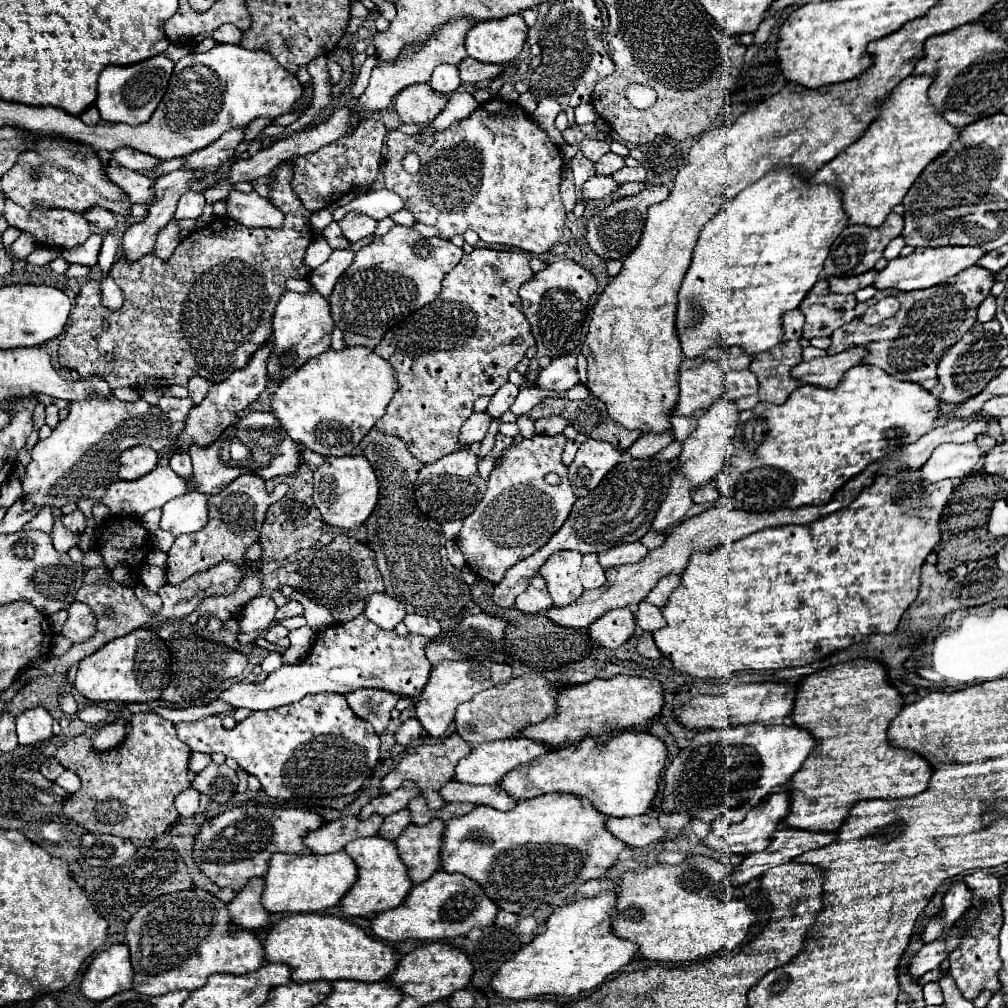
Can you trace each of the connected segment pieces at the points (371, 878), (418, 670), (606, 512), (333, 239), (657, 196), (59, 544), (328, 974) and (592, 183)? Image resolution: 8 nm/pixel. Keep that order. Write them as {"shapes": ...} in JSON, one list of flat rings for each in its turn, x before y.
{"shapes":[[[370,836,362,840,354,840,344,848,358,866,358,882,350,892,342,898,342,912,352,916,372,916,378,912,386,912,390,908,396,908,406,900,410,894,414,882,408,876,406,864,398,858,396,842,382,838,382,836]],[[360,614,360,616,356,616,354,620,350,620,346,624,332,624,326,630,318,632,316,642,314,642,314,646,308,652,304,662,284,664,276,672,268,674,268,678,262,684,256,684,256,682,232,684,228,690,220,692,218,700,224,700,226,704,230,704,234,708,244,706,244,708,250,708,250,710,270,710,270,708,276,708,276,706,286,706,286,704,298,702,300,698,304,698,308,694,316,694,316,692,348,694,348,692,354,692,354,690,360,690,360,688,388,690,392,694,402,694,402,696,408,696,408,698,416,696,416,700,418,700,418,696,420,696,420,692,426,686,428,676,430,676,430,662,426,660,426,654,424,654,424,646,428,642,430,640,414,636,414,634,404,638,404,636,396,634,394,630,386,632,386,630,378,628,374,622,370,622,364,614]],[[626,456,618,466,614,466,614,470,606,474,606,478,598,484,598,488,594,488,588,496,576,500,558,534,554,534,554,538,550,538,550,542,542,546,542,550,534,552,534,556,518,562,516,566,510,568,510,572,506,572,506,578,494,586,492,602,500,608,512,608,516,596,526,590,528,578,538,574,538,568,556,550,576,550,580,554,588,554,588,552,604,552,608,548,626,542,638,542,650,530,656,512,666,500,670,482,672,482,672,466,668,460,658,458,644,460]],[[336,222,328,224,324,230,322,230,322,236,326,238,326,242,332,246,332,248,348,248,350,242,342,236,342,230]],[[658,184,658,186,652,186,652,188,644,188,636,196,628,196,628,198,624,198,620,202,610,204,604,212,600,212,598,216,592,216,588,220,586,242,590,244,590,248,598,256,602,256,606,260,608,258,624,260,634,250,634,246,638,244,638,240,640,240,640,234,642,234,642,228,644,228,644,222,646,222,646,210,648,210,648,206,666,200,668,194,670,194,670,190,664,184]],[[54,522,54,532,52,532,52,542,54,542,54,548,58,552,68,552,72,546,78,546,78,536,80,534,74,534,70,530,66,530,62,526,62,522]],[[294,914,270,928,264,940,266,960,284,962,292,970,294,982,312,980,386,980,398,966,398,952,386,942,368,936,356,924,332,914]],[[592,176,582,184,580,198,584,198,584,200,604,200,616,188,618,188,618,184,612,180,612,176]]]}

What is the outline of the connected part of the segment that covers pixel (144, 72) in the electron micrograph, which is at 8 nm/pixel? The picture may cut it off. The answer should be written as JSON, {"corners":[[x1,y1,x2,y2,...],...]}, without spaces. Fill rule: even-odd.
{"corners":[[158,54,154,58,130,66,106,66,98,78,98,98,94,102,96,108,100,110,102,120,112,124,126,122,130,126,148,122,166,92,172,68,174,62,166,54]]}

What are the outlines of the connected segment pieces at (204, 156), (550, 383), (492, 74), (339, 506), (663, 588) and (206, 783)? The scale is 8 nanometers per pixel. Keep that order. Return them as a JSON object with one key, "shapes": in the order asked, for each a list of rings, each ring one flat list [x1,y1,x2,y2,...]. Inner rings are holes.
{"shapes":[[[230,130,226,134,222,134,216,142,212,142,210,146,190,154,184,158,184,166,190,166,190,170,194,170,194,166,198,166,198,170,216,170,220,168,230,156,234,156,236,146,242,142,242,130]],[[568,354,562,358,554,358,550,366,540,368,536,378,536,388,548,392,566,392,578,384,576,356]],[[464,58,458,64,458,70,460,70,462,82,478,84,478,82,488,82,488,80,494,80,496,76,500,76,504,66,502,64,484,64,474,58]],[[328,456,314,470,314,504,318,506,324,522,330,526,352,530,366,522,378,502,378,480,370,462,362,456]],[[674,574,664,576,664,578,650,590,650,594,646,596,646,602,650,602,650,604,662,608,662,606,668,602,670,592,672,592,678,584,680,584,680,576,678,576,678,574,676,574,676,576,674,576]],[[210,764,192,780,194,790,216,802,228,802,236,794,236,784,238,776,226,764]]]}

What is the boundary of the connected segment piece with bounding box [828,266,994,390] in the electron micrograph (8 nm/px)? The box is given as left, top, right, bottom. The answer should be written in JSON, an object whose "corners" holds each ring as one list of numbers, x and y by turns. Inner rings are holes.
{"corners":[[972,266,970,270,964,270,962,274,956,274,938,286,932,286,930,290,878,290,874,298,856,306,856,312,860,314,852,322,840,326,830,336,832,344,828,354,844,352,850,346,864,346,870,350,870,354,862,362,882,368,896,380,918,382,926,390,934,390,934,384,938,382,938,358,942,358,942,354,946,354,946,350,950,350,950,346,954,346,954,342,958,342,958,338,962,338,962,334,966,334,966,330,976,324,978,304,990,294,992,286,994,274,982,266],[886,296,896,296,900,300,900,310,876,326,864,324,862,312]]}

